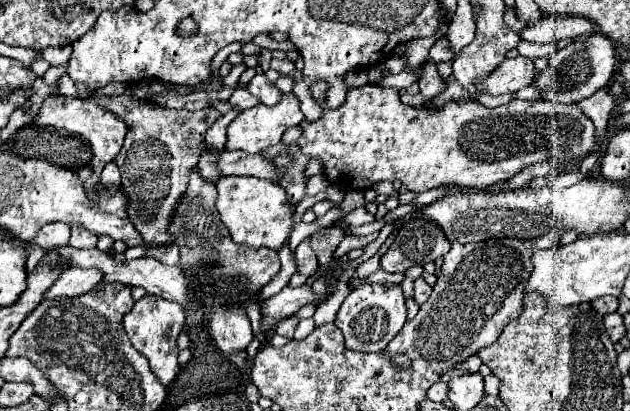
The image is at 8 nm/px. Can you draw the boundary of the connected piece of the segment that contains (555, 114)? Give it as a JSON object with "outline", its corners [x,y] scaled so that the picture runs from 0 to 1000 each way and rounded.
{"outline":[[[576,207],[554,217],[541,260],[519,270],[503,294],[481,294],[481,328],[471,343],[481,377],[503,382],[513,397],[513,426],[538,460],[586,460],[602,440],[640,440],[656,470],[671,470],[684,455],[713,445],[738,460],[773,460],[805,431],[814,431],[821,411],[868,387],[925,387],[944,358],[944,319],[938,290],[922,275],[916,255],[852,246],[811,246],[795,260],[770,260],[757,246],[713,246],[703,260],[652,260],[633,246],[630,217],[608,217],[598,207]]]}

